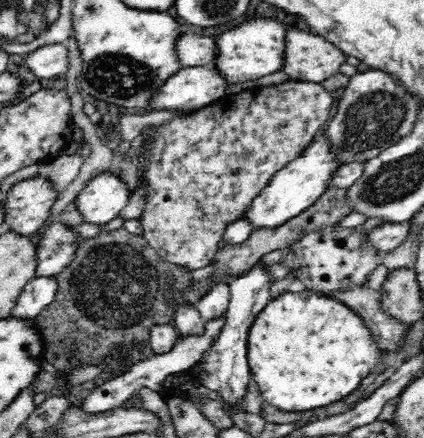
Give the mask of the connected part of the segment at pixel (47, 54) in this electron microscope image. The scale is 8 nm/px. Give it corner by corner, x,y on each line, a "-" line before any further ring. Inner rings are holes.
62,44
39,47
25,56
23,63
39,80
64,76
67,72
67,47

